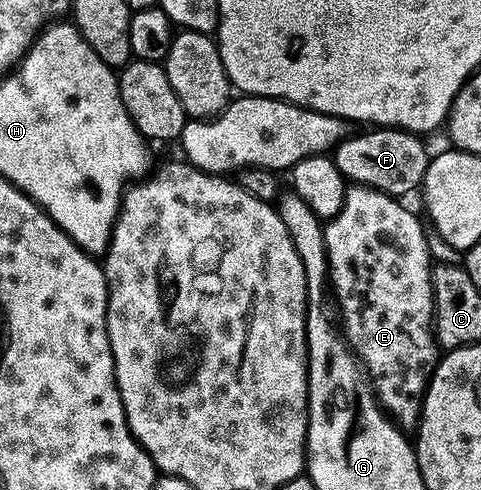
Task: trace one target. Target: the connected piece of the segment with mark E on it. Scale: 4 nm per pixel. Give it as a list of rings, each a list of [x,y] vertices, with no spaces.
[[[363,186],[349,187],[348,197],[342,211],[336,215],[335,220],[325,227],[326,250],[328,251],[328,279],[330,281],[330,292],[338,305],[338,316],[342,321],[342,335],[348,341],[356,357],[364,365],[369,377],[374,381],[376,395],[380,397],[380,405],[384,411],[400,425],[405,433],[412,434],[420,427],[420,414],[424,411],[424,395],[427,393],[428,385],[432,382],[437,364],[442,359],[442,349],[436,343],[436,299],[434,298],[434,286],[432,285],[432,274],[434,261],[432,250],[428,246],[429,233],[424,232],[420,220],[407,208],[407,203],[401,202],[395,196],[387,196],[385,192],[379,192],[373,188]]]

